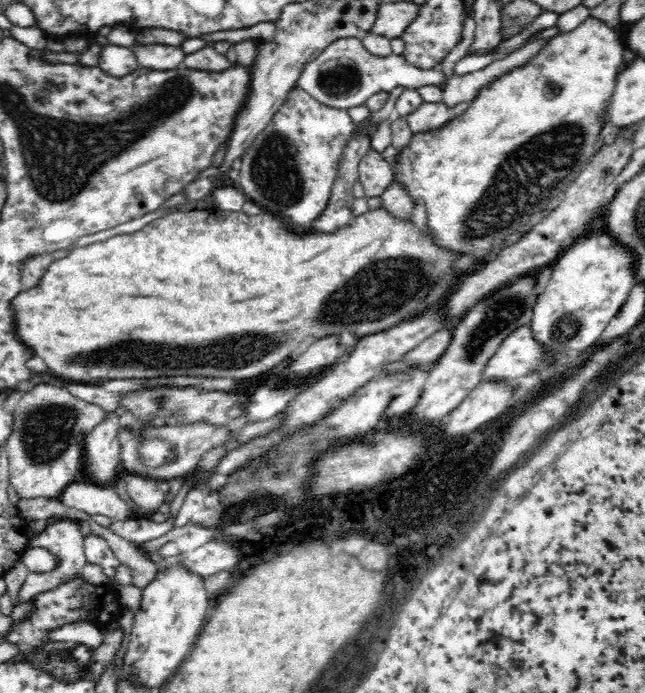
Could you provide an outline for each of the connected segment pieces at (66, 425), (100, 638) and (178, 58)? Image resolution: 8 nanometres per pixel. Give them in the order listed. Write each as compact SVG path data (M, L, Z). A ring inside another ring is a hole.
M37 384L20 398L13 413L12 434L5 442L10 486L21 499L55 498L81 476L83 441L108 416L96 404L76 398L65 388Z
M76 621L49 632L49 640L77 642L88 647L97 647L104 642L106 629L96 627L88 621Z
M134 42L130 47L138 60L138 66L148 70L172 70L182 66L187 54L180 47L162 44L138 44Z

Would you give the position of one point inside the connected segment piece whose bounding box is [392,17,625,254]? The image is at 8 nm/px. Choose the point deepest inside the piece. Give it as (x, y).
(491, 172)

